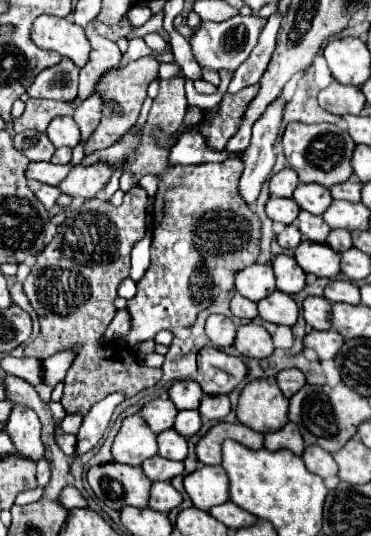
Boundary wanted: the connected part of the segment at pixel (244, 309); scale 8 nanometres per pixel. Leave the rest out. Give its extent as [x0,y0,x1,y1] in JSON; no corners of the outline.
[231,293,257,319]

